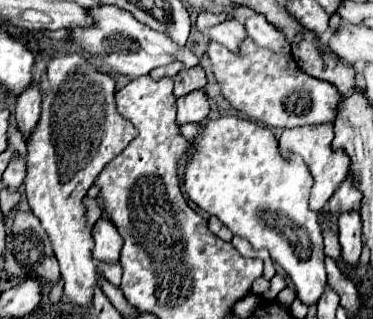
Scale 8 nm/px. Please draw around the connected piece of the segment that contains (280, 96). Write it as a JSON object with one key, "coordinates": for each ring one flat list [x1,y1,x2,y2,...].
{"coordinates":[[246,38,238,54,230,54,228,48,212,41,207,53,222,96,230,102,232,108,244,112,252,120,280,130,334,124,340,102,344,98,342,92,338,92,336,86,326,84,324,80,302,72,292,54,274,54,266,48,258,48,252,44,250,38]]}

